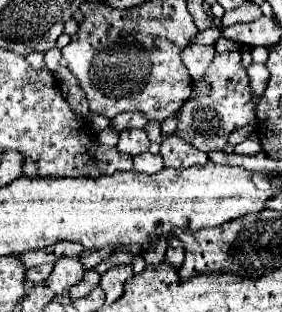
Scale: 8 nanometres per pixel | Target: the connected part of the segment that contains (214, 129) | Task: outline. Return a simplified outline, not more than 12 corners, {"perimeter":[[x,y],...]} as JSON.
{"perimeter":[[238,53],[214,57],[176,133],[200,151],[256,121]]}

